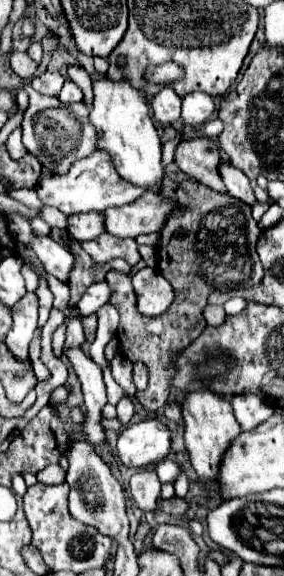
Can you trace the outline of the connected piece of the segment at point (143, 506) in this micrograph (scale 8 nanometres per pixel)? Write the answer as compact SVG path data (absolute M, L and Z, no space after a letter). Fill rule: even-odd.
M152 468L140 470L130 478L130 492L136 506L142 512L156 510L156 500L160 498L160 480Z

